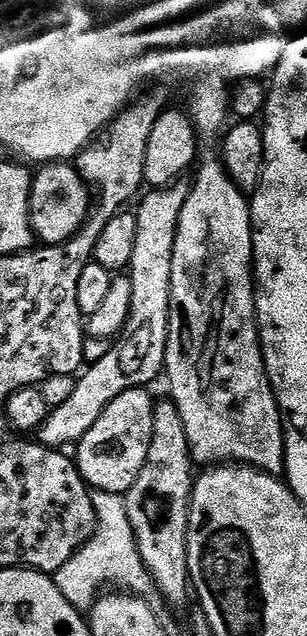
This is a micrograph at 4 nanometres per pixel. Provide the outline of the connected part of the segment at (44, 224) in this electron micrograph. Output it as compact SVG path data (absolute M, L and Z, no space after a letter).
M56 163L40 168L31 182L31 230L44 246L61 247L85 223L92 200L91 191L74 164Z

